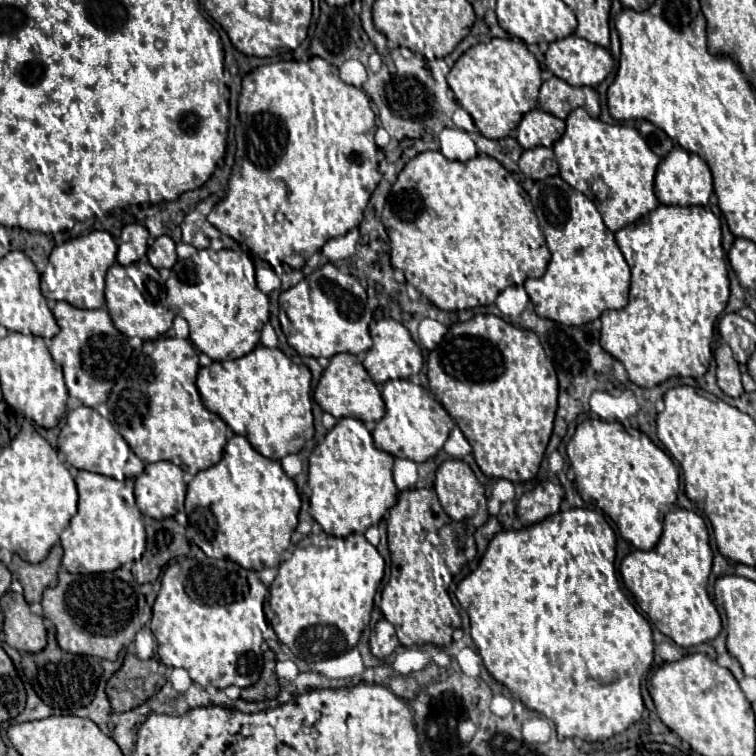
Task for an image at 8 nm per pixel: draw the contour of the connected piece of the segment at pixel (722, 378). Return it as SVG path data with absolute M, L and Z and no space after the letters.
M718 344L714 348L714 358L718 364L718 386L724 394L738 398L744 388L740 382L740 370L738 370L738 362L732 356L732 350L728 344Z

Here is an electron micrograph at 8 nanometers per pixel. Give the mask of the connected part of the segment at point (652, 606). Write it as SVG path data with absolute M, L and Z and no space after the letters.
M672 508L664 518L664 532L652 550L634 550L620 564L620 574L638 606L648 614L652 624L678 646L688 648L718 636L722 622L712 604L706 582L712 570L712 550L704 520L684 508Z

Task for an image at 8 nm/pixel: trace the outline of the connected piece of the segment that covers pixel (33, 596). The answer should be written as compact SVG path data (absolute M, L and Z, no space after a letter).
M58 542L52 546L50 554L38 564L30 564L30 562L22 560L20 556L12 558L12 564L10 564L12 576L22 584L24 598L28 602L40 602L42 592L48 586L58 584L60 560L62 560L62 546Z

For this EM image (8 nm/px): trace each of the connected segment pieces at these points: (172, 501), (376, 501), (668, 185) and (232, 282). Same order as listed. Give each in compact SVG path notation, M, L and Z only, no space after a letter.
M154 462L146 464L144 472L135 479L134 495L138 509L144 516L150 518L166 518L174 516L178 510L184 508L184 494L186 494L186 482L184 472L172 462Z
M340 418L336 426L326 434L324 442L318 444L310 454L310 468L308 468L308 486L312 490L310 496L310 514L312 518L324 528L326 534L332 536L348 536L354 532L364 532L370 526L376 526L384 514L396 504L398 488L392 478L392 464L394 456L382 452L374 446L372 434L358 418Z
M674 146L666 158L656 168L656 182L654 182L656 198L662 204L672 204L672 206L706 206L708 198L712 194L712 174L708 164L698 156L682 146Z
M198 250L188 260L178 260L170 270L170 278L166 280L166 302L168 308L182 316L190 326L190 340L210 356L212 360L228 360L228 358L242 358L252 352L260 342L262 326L268 322L268 296L256 288L254 280L254 264L250 254L240 250Z

